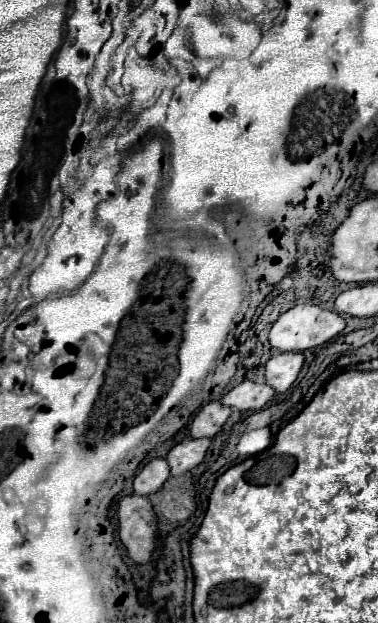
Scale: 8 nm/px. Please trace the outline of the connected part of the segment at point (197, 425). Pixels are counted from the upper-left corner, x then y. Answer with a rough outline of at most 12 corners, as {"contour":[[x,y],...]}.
{"contour":[[220,402],[206,404],[190,426],[192,438],[212,438],[232,410]]}

